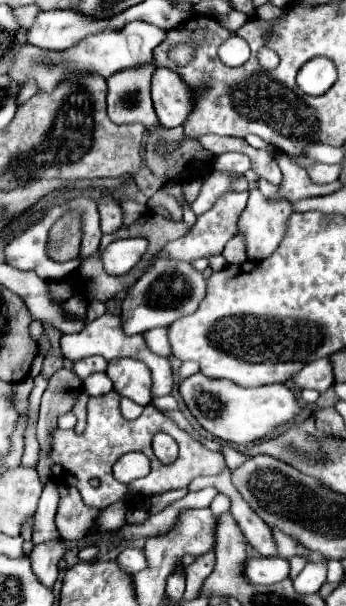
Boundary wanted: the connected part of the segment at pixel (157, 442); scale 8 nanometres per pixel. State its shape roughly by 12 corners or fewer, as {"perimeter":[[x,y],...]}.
{"perimeter":[[156,434],[152,450],[162,464],[178,458],[178,444],[168,434]]}

